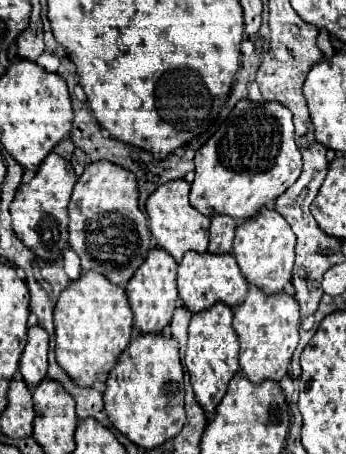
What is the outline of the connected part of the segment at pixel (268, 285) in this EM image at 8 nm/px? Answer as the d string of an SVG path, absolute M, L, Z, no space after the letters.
M263 208L253 220L247 220L237 226L233 256L237 258L237 264L249 284L261 288L265 294L283 292L283 288L291 280L295 262L293 230L289 228L289 224L285 224L285 218L279 216L275 210Z

